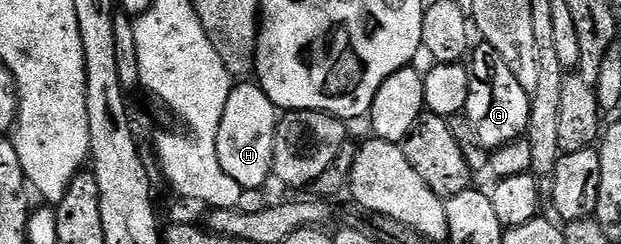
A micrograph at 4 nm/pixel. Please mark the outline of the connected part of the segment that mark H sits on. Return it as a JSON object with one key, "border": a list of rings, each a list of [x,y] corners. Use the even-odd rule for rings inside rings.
{"border":[[[245,81],[234,86],[227,97],[227,105],[223,109],[223,121],[219,121],[217,134],[217,152],[219,165],[223,165],[223,173],[231,177],[242,187],[266,186],[273,173],[273,150],[275,149],[275,133],[279,108],[267,97],[267,93],[256,82]]]}

